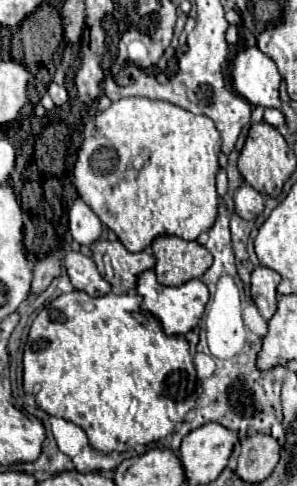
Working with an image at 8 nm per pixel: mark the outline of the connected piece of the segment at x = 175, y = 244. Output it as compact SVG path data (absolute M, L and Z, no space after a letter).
M159 236L151 244L151 252L157 260L153 272L163 286L179 286L193 278L201 278L213 264L213 256L205 246L187 242L179 236Z

